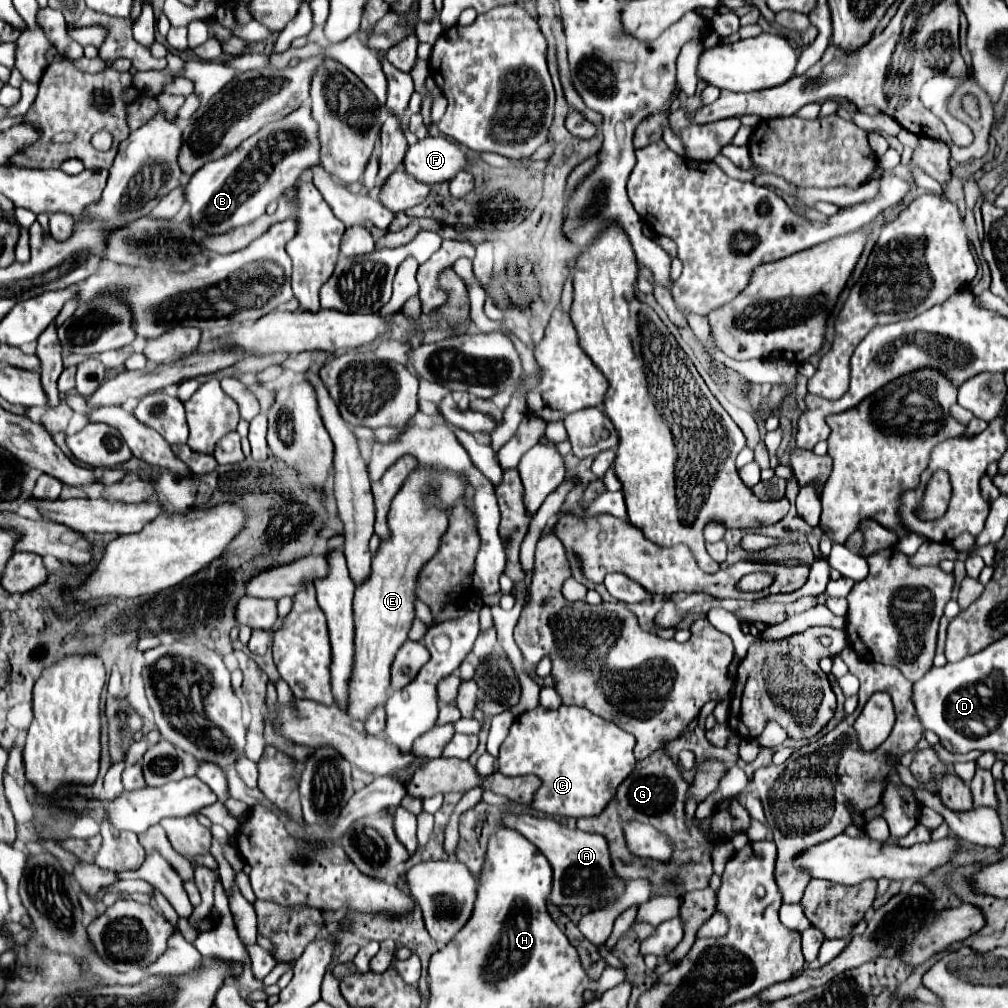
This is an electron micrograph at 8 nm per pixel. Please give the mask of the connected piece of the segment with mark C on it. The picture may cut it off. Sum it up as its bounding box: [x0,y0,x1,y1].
[499,705,635,817]

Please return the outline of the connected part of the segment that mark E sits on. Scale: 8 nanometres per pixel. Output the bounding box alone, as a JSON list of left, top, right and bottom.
[347,469,447,721]

